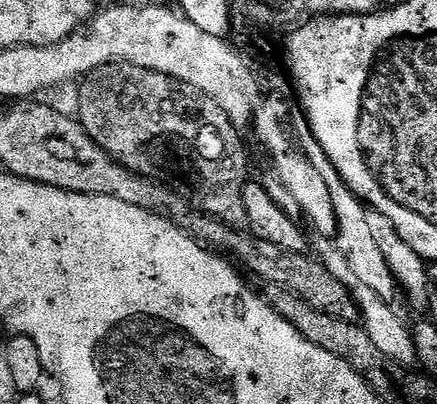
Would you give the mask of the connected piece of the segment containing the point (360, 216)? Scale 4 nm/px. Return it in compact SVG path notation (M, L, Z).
M305 133L302 137L299 136L298 145L310 163L314 165L314 169L321 174L322 181L326 183L326 187L330 191L331 204L334 205L336 217L336 243L346 257L347 263L357 274L358 281L362 282L362 285L369 286L383 300L393 302L396 293L398 294L398 284L386 263L386 259L384 259L384 255L380 252L380 247L377 246L373 234L371 234L371 228L367 222L368 209L365 202L353 192L348 182L341 177L334 167L334 163L330 161L330 157L324 151L324 147L320 145L320 141L316 140L311 133Z

